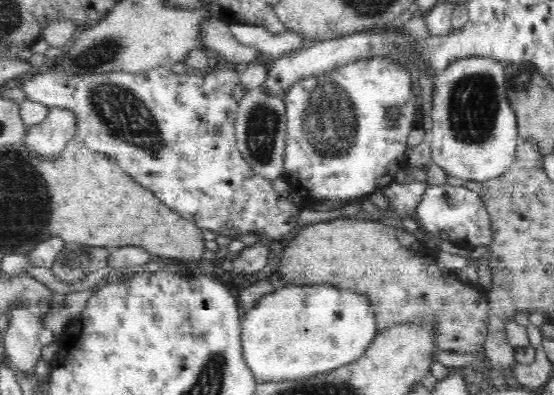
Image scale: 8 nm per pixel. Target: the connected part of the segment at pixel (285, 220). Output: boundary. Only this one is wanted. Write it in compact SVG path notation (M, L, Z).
M157 67L147 72L139 74L130 74L129 72L107 72L105 74L87 73L79 74L79 76L70 76L68 72L53 72L53 70L41 71L30 79L27 79L22 85L21 90L25 92L26 98L39 102L50 108L66 108L74 112L77 119L76 138L81 139L90 149L107 155L109 158L115 159L115 162L127 174L133 177L133 180L147 187L153 194L170 209L177 211L183 218L193 221L202 231L211 230L217 235L223 236L241 236L255 232L259 234L264 241L271 241L276 246L281 246L286 243L287 234L297 226L297 216L302 210L297 204L287 199L287 196L279 195L273 189L272 180L265 179L253 172L249 167L249 163L241 156L241 151L237 149L235 142L235 115L238 109L238 102L233 97L233 88L240 82L240 70L227 70L222 67L217 67L217 72L211 74L176 74L170 68Z

